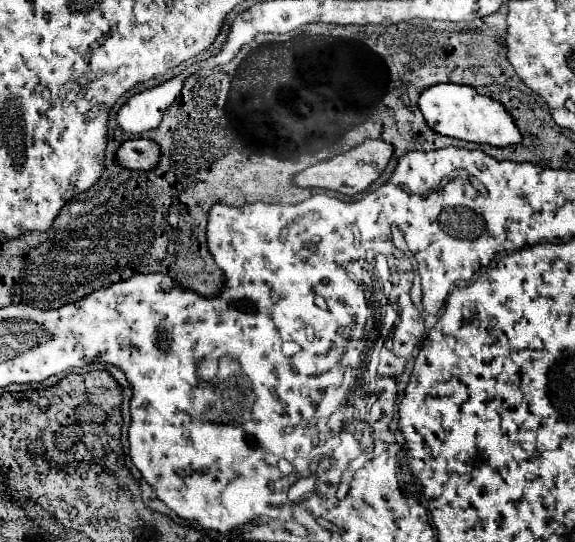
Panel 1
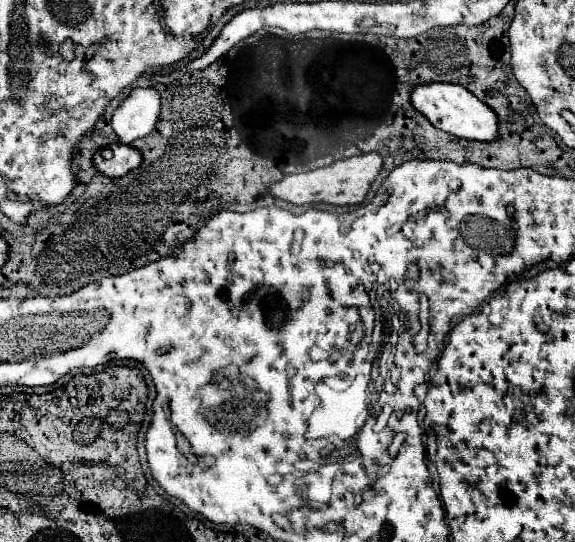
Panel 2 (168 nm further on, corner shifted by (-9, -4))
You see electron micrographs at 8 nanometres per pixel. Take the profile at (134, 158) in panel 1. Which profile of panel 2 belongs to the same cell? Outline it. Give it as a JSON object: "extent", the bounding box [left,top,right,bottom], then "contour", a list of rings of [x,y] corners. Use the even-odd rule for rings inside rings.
{"extent":[94,144,142,178],"contour":[[[114,144],[110,148],[114,154],[110,160],[104,160],[100,154],[98,154],[98,158],[94,158],[94,168],[100,174],[106,174],[108,178],[120,178],[140,166],[142,154],[136,148],[126,146],[126,144]]]}

